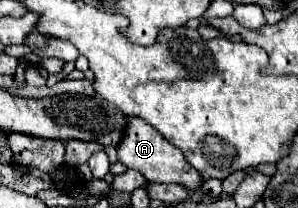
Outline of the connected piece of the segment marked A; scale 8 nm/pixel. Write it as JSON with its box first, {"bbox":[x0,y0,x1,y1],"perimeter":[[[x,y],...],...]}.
{"bbox":[117,116,201,188],"perimeter":[[[127,116],[127,126],[125,134],[117,146],[119,162],[123,162],[127,168],[133,168],[141,172],[149,182],[159,182],[159,184],[181,184],[185,188],[197,188],[201,186],[201,174],[183,158],[181,150],[171,146],[151,124],[147,124],[141,118]]]}

